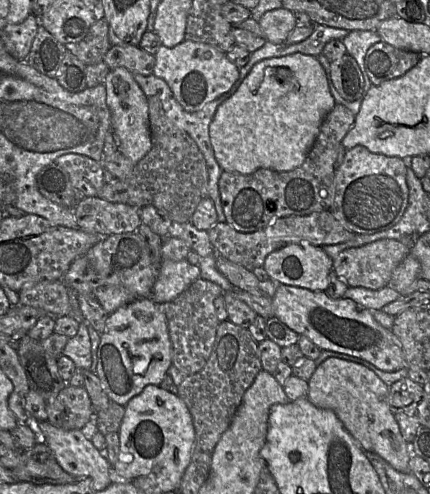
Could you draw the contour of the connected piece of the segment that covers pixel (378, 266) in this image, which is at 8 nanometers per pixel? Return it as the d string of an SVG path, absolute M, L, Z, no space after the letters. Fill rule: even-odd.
M380 239L341 251L333 259L333 272L349 287L377 290L388 286L396 267L411 251L411 240Z

